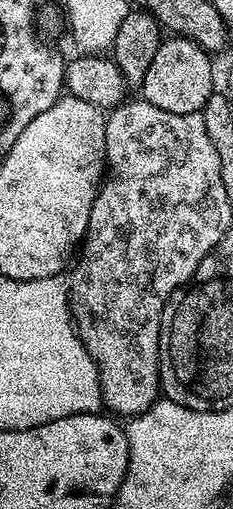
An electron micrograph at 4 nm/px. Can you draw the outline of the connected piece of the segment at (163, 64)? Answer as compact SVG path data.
M182 36L165 38L157 47L140 88L141 96L158 109L168 113L194 113L201 111L208 97L216 89L214 69L209 52Z

